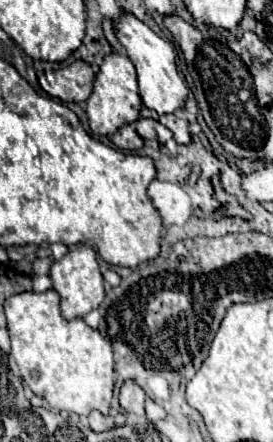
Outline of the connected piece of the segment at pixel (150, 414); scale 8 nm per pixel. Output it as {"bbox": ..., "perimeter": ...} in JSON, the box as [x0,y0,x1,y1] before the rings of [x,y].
{"bbox":[145,398,165,424],"perimeter":[[[147,398],[147,402],[145,402],[145,410],[147,410],[147,420],[151,422],[151,424],[157,424],[157,422],[161,422],[161,420],[165,420],[165,410],[159,406],[159,404],[155,404],[153,400],[149,400]]]}

